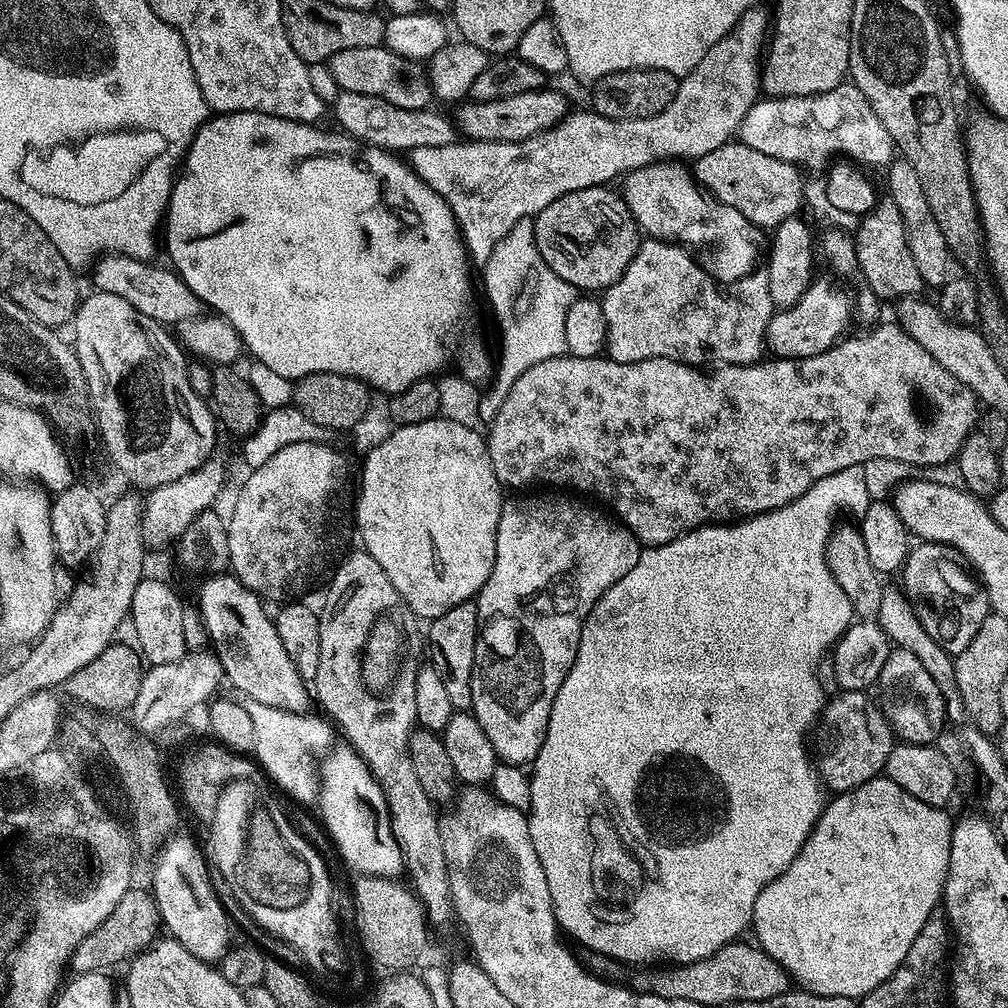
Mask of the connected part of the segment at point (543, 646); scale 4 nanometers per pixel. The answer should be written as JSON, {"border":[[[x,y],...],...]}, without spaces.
{"border":[[[520,494],[517,500],[505,499],[504,509],[498,518],[498,538],[496,539],[496,557],[494,566],[490,570],[490,578],[480,587],[474,603],[480,619],[480,635],[476,638],[476,653],[474,654],[474,670],[472,671],[472,707],[470,709],[475,716],[478,726],[486,732],[486,738],[490,738],[490,746],[494,746],[497,761],[508,766],[528,766],[535,760],[538,750],[544,741],[546,726],[550,722],[550,710],[554,706],[554,698],[570,670],[574,666],[574,658],[578,654],[578,642],[580,631],[584,625],[584,618],[590,609],[597,604],[618,582],[618,578],[626,578],[630,570],[634,570],[634,562],[638,562],[642,551],[642,545],[631,530],[624,527],[619,520],[611,515],[600,516],[599,507],[591,508],[583,504],[583,499],[573,498],[568,494],[548,494],[552,496],[528,496],[532,494]]]}

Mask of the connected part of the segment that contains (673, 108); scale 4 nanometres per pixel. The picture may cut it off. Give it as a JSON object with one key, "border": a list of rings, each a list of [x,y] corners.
{"border":[[[757,6],[742,14],[738,23],[709,50],[706,58],[702,58],[702,62],[680,80],[674,102],[654,118],[611,120],[599,116],[595,110],[574,112],[548,132],[523,142],[491,144],[485,140],[473,140],[464,144],[455,142],[446,147],[418,146],[407,153],[407,163],[412,165],[418,178],[422,178],[422,182],[426,182],[444,199],[446,206],[450,206],[469,257],[475,263],[477,260],[480,266],[487,265],[494,246],[502,242],[516,224],[539,216],[550,202],[560,200],[574,190],[611,185],[615,176],[623,178],[629,172],[651,164],[695,162],[702,158],[702,154],[710,154],[710,150],[718,150],[718,146],[729,143],[739,133],[746,114],[762,96],[762,57],[770,36],[770,16],[762,8]]]}

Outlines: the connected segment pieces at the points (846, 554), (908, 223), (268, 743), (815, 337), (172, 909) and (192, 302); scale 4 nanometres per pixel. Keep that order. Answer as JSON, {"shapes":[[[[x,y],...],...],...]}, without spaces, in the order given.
{"shapes":[[[[855,527],[844,528],[837,533],[829,541],[829,564],[832,568],[836,581],[842,590],[846,590],[846,598],[850,598],[855,615],[859,617],[853,622],[848,631],[840,637],[834,648],[834,656],[836,652],[836,668],[840,672],[845,672],[844,680],[848,683],[847,687],[852,690],[868,690],[868,687],[875,685],[880,679],[880,675],[884,673],[884,667],[888,661],[888,656],[894,651],[894,645],[889,640],[888,635],[884,632],[884,627],[880,623],[880,607],[884,601],[884,593],[886,585],[884,585],[885,577],[878,571],[874,570],[874,562],[870,562],[870,554],[866,550],[866,542],[860,537],[859,531]]],[[[902,158],[893,159],[887,165],[888,172],[888,192],[890,202],[898,206],[898,214],[902,214],[902,222],[906,226],[908,234],[908,245],[910,254],[914,254],[914,264],[918,266],[918,272],[922,274],[925,285],[929,289],[943,289],[950,279],[948,271],[954,268],[952,253],[948,250],[946,234],[942,234],[942,226],[938,226],[937,219],[934,218],[934,210],[930,210],[930,202],[926,202],[926,190],[922,190],[922,182],[918,179],[918,173],[914,166]]],[[[245,699],[243,706],[254,718],[254,756],[259,767],[268,771],[269,778],[282,791],[289,792],[294,799],[301,800],[304,804],[311,800],[313,803],[320,794],[318,758],[323,757],[333,747],[333,725],[320,714],[312,716],[313,714],[302,712],[287,712],[285,708],[266,706],[257,700]]],[[[813,279],[806,294],[793,308],[777,311],[773,315],[766,337],[767,351],[772,351],[773,357],[782,360],[814,358],[816,354],[822,354],[840,343],[849,331],[847,328],[851,320],[854,320],[853,297],[847,296],[838,285],[828,280]]],[[[173,834],[160,845],[158,849],[160,857],[152,868],[150,895],[156,902],[157,910],[160,911],[160,922],[167,935],[177,940],[186,950],[190,950],[194,958],[215,965],[230,949],[228,916],[224,913],[215,890],[212,889],[205,853],[203,856],[196,849],[196,844],[190,837],[180,835]]],[[[104,254],[99,257],[98,263],[91,269],[93,270],[92,280],[99,291],[106,294],[118,294],[118,298],[126,298],[126,302],[130,302],[130,306],[134,306],[138,314],[146,314],[146,318],[154,318],[162,325],[169,323],[168,312],[176,312],[177,321],[201,315],[202,305],[198,294],[194,294],[194,290],[186,286],[180,273],[171,267],[163,268],[162,265],[156,263],[135,260],[129,256]]]]}

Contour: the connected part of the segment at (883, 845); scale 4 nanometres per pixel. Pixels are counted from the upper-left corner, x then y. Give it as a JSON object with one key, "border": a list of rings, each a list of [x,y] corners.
{"border":[[[884,774],[874,777],[870,782],[850,792],[833,795],[825,803],[824,813],[820,815],[820,820],[816,823],[816,829],[812,831],[812,835],[802,846],[798,858],[794,858],[794,862],[790,862],[788,869],[778,878],[774,878],[774,882],[767,884],[762,894],[758,894],[752,907],[751,922],[751,927],[756,928],[755,943],[766,954],[770,954],[774,962],[778,962],[788,971],[793,985],[799,986],[803,991],[812,992],[815,996],[841,996],[859,1001],[878,986],[882,986],[882,982],[886,982],[886,978],[890,978],[894,970],[898,970],[910,946],[914,946],[914,938],[918,938],[918,934],[924,929],[926,922],[934,915],[941,903],[950,866],[954,823],[953,817],[948,817],[948,814],[945,809],[926,806],[926,802],[918,802],[914,794],[902,790],[898,782],[889,780]]]}

